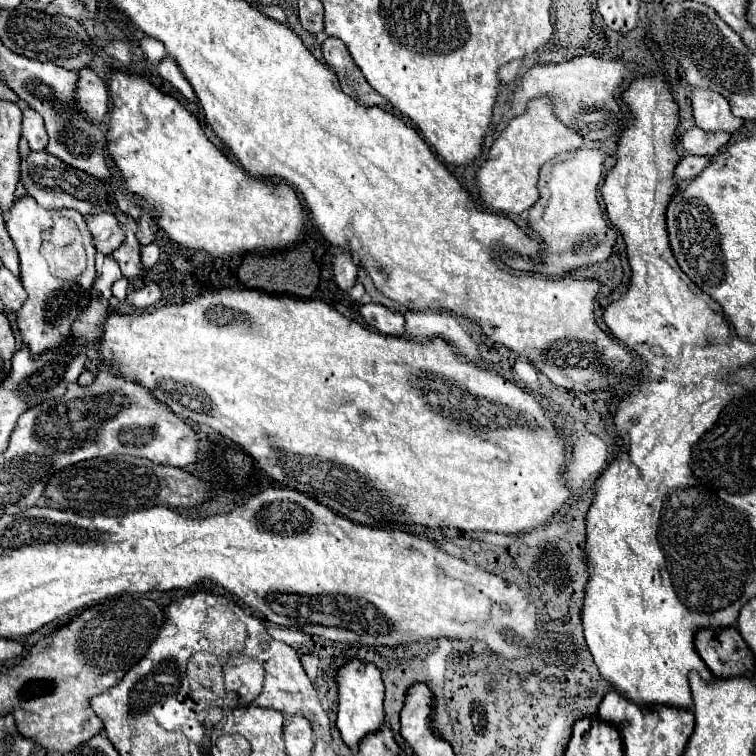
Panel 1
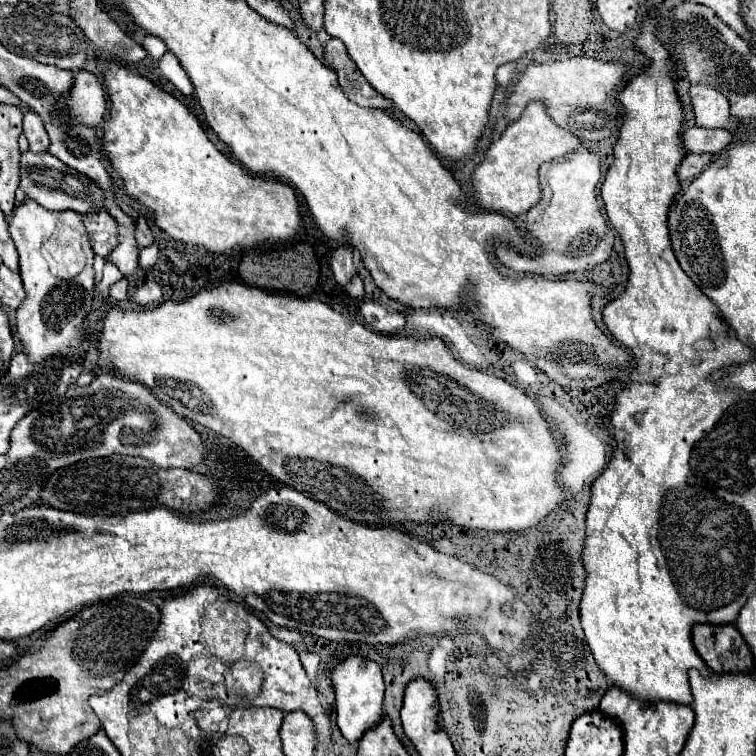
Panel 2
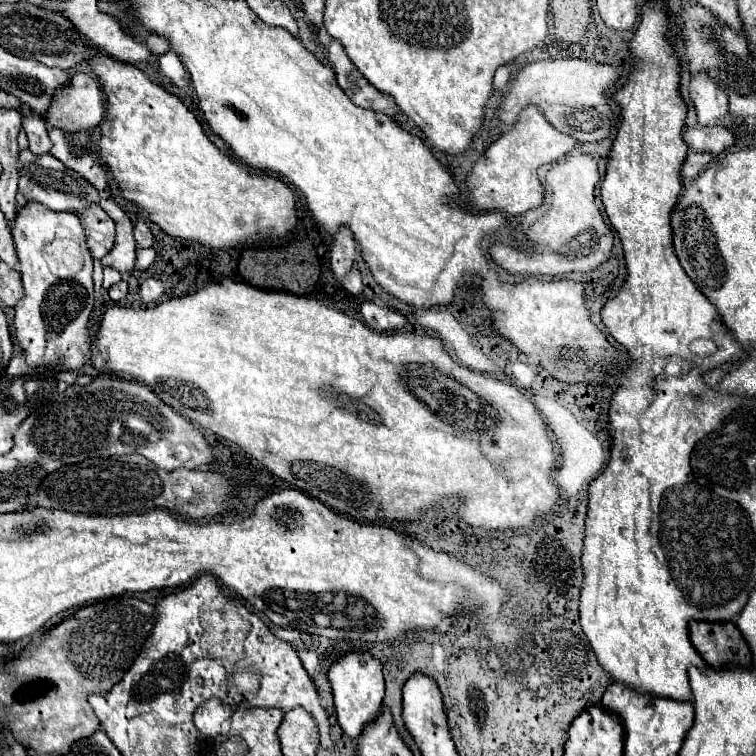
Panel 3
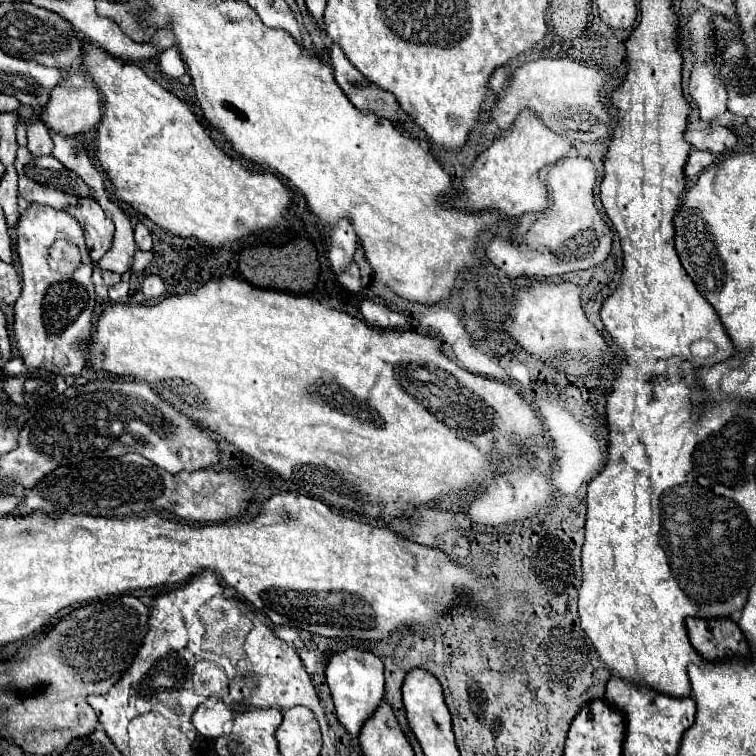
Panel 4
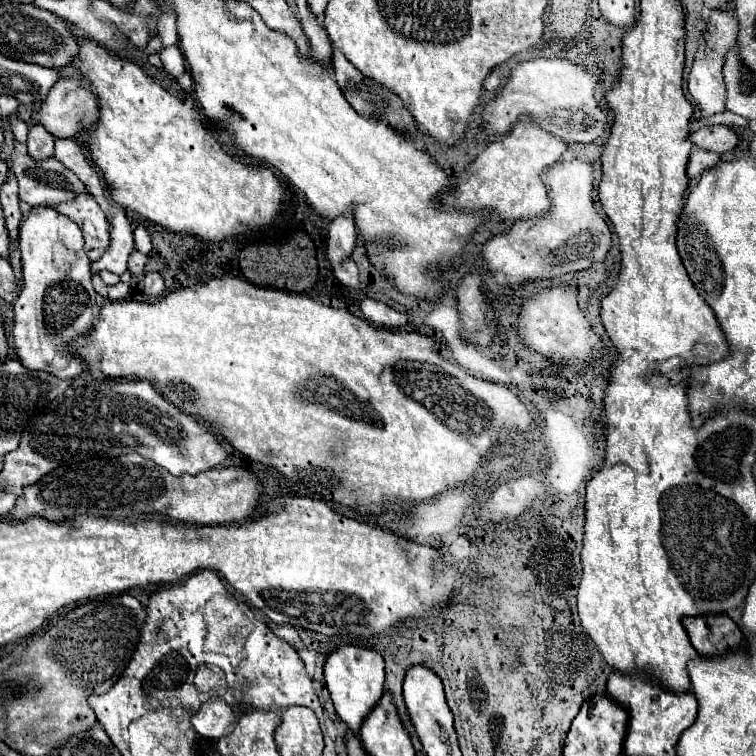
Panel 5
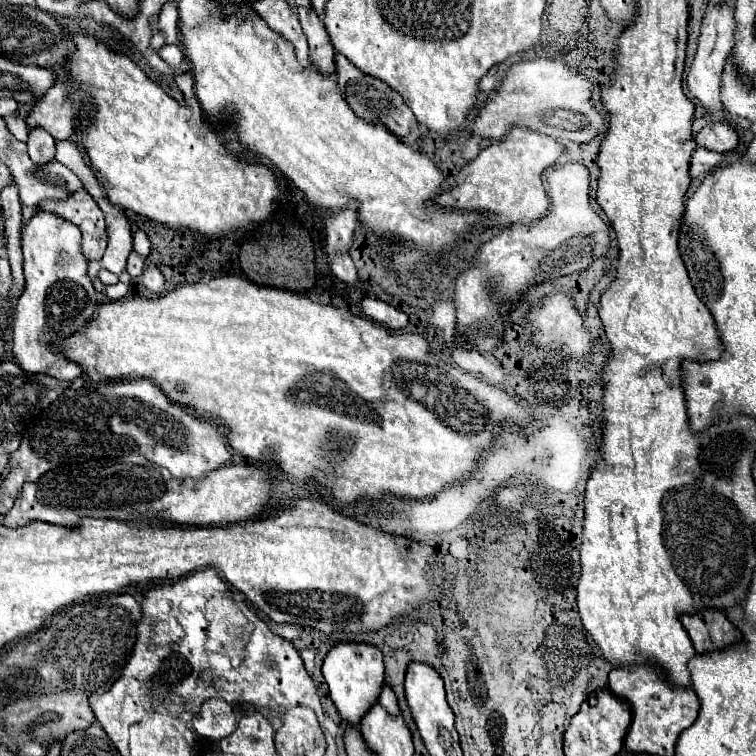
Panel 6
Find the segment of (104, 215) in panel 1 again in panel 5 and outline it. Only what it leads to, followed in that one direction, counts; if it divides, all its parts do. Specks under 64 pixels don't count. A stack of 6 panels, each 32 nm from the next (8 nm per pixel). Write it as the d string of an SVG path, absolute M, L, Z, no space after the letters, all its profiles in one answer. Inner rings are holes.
M78 194L74 200L64 204L46 204L48 208L68 216L76 222L84 234L84 250L90 260L100 260L108 248L110 224L90 194Z

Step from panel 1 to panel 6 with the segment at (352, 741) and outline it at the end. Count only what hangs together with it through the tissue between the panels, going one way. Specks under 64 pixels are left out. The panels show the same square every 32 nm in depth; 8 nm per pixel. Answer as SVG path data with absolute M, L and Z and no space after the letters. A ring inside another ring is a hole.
M340 642L326 654L322 664L322 674L324 674L324 680L328 682L330 696L340 716L346 722L358 726L366 710L376 702L384 684L382 652L378 646L366 644L366 642Z

